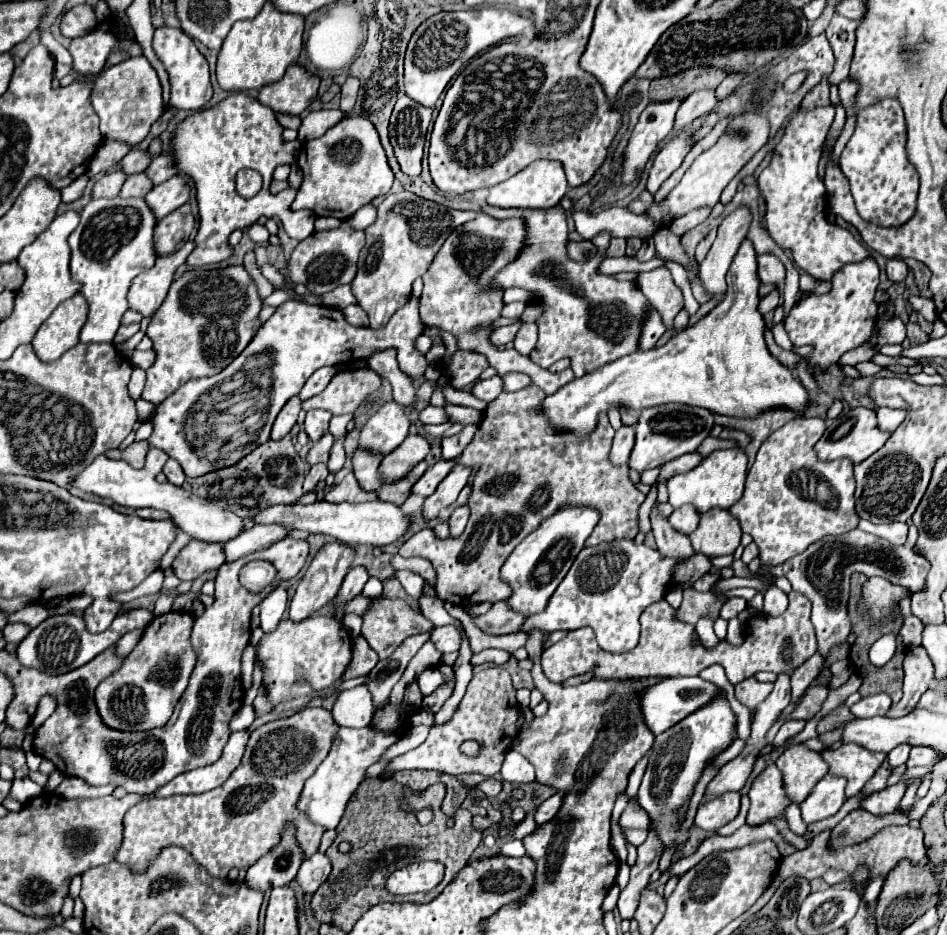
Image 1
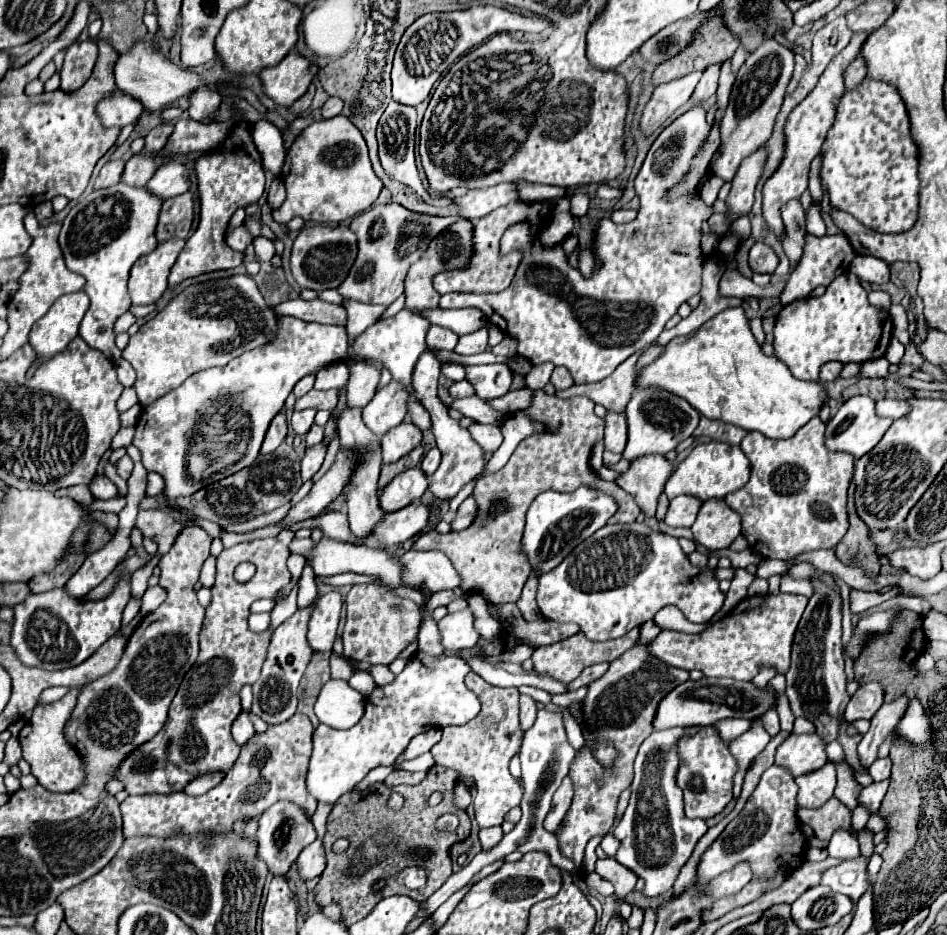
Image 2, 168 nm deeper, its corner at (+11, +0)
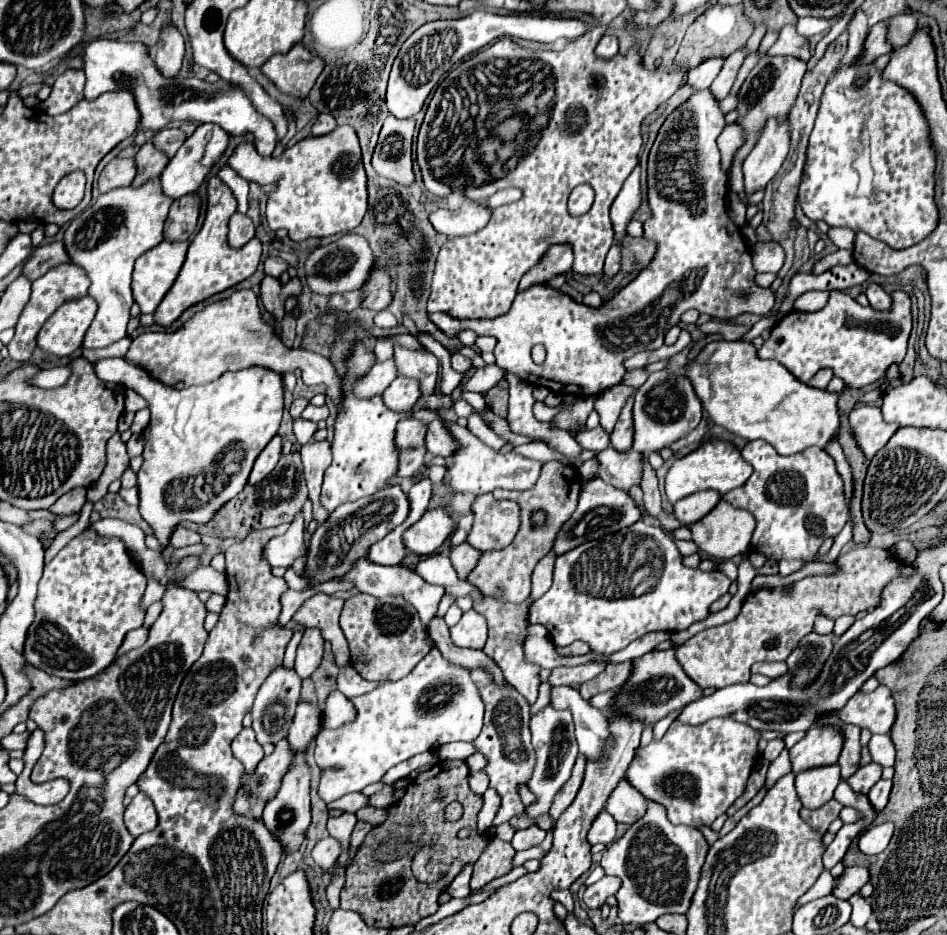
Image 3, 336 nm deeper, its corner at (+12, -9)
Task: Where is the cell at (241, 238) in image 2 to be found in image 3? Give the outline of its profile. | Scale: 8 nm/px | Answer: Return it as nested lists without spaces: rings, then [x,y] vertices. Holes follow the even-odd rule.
[[[234,213],[230,217],[230,233],[228,233],[228,243],[234,249],[240,249],[242,245],[246,245],[252,237],[254,237],[254,223],[250,221],[248,215],[242,213]]]

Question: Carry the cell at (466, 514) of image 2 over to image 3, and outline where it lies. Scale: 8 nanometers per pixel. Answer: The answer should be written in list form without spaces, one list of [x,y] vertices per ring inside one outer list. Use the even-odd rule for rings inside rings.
[[[492,493],[480,495],[472,505],[474,525],[468,543],[480,551],[498,551],[508,547],[520,529],[520,505],[498,501]]]

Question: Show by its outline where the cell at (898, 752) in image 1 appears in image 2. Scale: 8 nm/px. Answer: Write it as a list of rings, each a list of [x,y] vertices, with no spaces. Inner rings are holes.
[[[887,756],[887,758],[877,758],[871,766],[869,766],[869,774],[873,776],[873,780],[875,782],[879,782],[879,780],[885,780],[885,778],[889,778],[889,774],[891,774],[891,758]]]

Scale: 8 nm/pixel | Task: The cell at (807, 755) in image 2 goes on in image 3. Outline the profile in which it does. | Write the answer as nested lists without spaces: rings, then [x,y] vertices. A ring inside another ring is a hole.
[[[832,725],[808,729],[804,739],[790,749],[792,771],[800,773],[810,767],[836,763],[842,745],[844,745],[844,733]]]

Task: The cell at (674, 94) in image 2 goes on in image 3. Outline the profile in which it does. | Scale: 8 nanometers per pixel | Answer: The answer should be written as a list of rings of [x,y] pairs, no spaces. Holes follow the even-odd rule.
[[[710,57],[710,59],[702,61],[698,67],[688,69],[688,85],[694,91],[708,89],[712,85],[712,81],[718,77],[722,65],[724,65],[724,57]]]

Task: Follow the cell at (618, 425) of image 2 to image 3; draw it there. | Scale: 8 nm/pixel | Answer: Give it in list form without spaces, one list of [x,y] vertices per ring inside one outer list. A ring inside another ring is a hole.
[[[628,397],[620,417],[618,417],[618,423],[610,435],[610,443],[616,451],[628,451],[632,447],[632,441],[634,441],[634,423],[632,423],[632,403],[634,403],[634,397]]]

